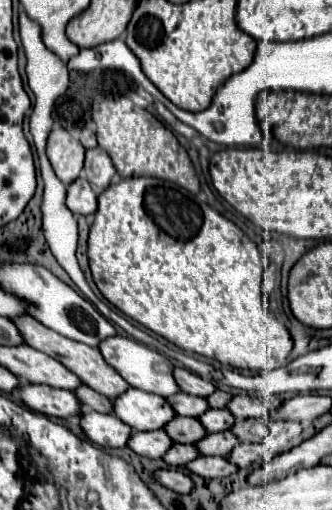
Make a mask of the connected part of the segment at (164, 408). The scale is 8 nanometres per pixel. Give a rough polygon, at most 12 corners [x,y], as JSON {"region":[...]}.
{"region":[[130,388],[114,414],[132,430],[160,430],[174,418],[166,398]]}

